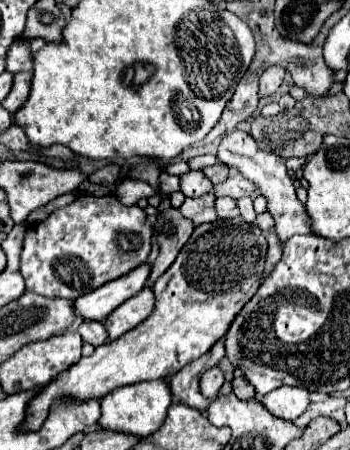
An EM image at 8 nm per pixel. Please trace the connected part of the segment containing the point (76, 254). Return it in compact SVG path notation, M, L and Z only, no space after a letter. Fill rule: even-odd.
M83 194L69 206L57 208L45 222L27 226L21 254L21 274L25 278L27 290L41 294L45 298L67 298L75 300L95 288L117 280L141 266L151 252L153 228L139 206L123 206L117 196L89 196Z

